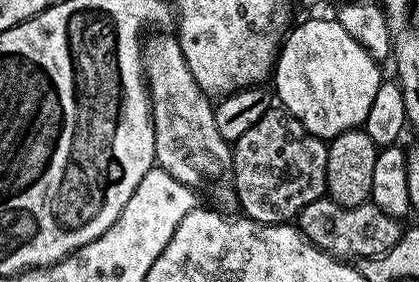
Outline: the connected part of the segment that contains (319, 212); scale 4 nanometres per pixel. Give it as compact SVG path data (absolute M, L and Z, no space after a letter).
M330 198L310 201L298 216L298 226L313 245L341 261L373 259L375 255L387 255L398 245L402 234L401 220L382 213L369 201L362 205L343 207Z

